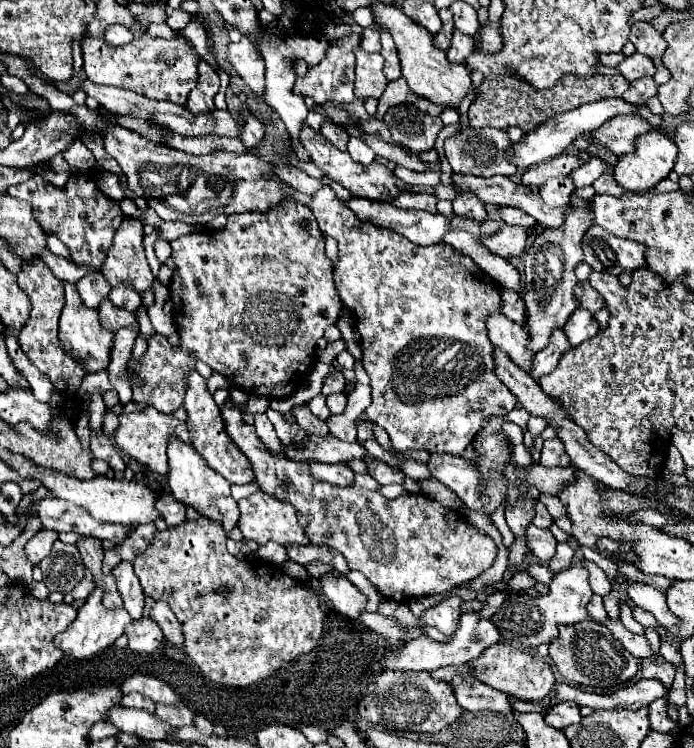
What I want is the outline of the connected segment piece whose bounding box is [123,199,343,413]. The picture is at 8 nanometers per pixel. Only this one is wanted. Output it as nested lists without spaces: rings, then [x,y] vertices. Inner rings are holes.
[[[283,199],[265,213],[233,213],[227,219],[225,229],[207,229],[203,233],[191,233],[173,241],[173,281],[169,285],[171,301],[183,315],[173,315],[179,345],[153,343],[155,351],[147,347],[143,355],[143,369],[137,371],[137,379],[143,379],[143,387],[135,387],[133,401],[123,407],[123,413],[143,411],[147,405],[161,413],[173,413],[183,405],[187,381],[183,375],[183,353],[195,353],[195,357],[217,373],[221,373],[231,387],[249,395],[265,399],[291,397],[305,381],[309,369],[315,363],[317,341],[323,337],[327,325],[333,325],[343,309],[339,293],[333,285],[333,265],[325,255],[325,237],[311,213],[303,203]]]

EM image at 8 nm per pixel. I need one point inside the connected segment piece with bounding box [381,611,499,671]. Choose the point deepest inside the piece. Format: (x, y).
(474, 635)

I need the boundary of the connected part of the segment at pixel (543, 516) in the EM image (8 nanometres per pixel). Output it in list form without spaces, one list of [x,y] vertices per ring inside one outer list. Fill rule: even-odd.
[[[537,501],[537,507],[535,507],[535,519],[533,519],[533,525],[537,527],[551,527],[553,525],[553,517],[549,515],[549,511],[545,509],[545,505],[541,505],[541,501]]]

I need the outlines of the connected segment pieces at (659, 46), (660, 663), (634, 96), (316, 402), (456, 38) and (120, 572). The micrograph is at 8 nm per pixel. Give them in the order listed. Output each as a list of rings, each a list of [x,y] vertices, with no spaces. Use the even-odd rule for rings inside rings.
[[[637,23],[637,25],[633,25],[631,35],[629,35],[629,41],[635,45],[637,53],[647,55],[651,59],[661,57],[663,55],[663,49],[665,49],[663,35],[655,33],[655,29],[649,23]]]
[[[645,659],[645,661],[641,661],[641,673],[643,673],[643,677],[661,679],[661,683],[669,690],[677,671],[675,671],[675,667],[673,667],[671,663],[667,663],[665,659],[655,659],[655,663]]]
[[[643,77],[639,81],[631,81],[629,89],[623,93],[623,101],[633,103],[633,105],[643,105],[647,103],[653,95],[657,95],[657,85],[651,77]]]
[[[317,395],[315,399],[311,399],[311,401],[307,403],[307,407],[309,407],[311,413],[313,413],[315,417],[319,417],[321,421],[327,421],[329,415],[331,415],[331,411],[329,411],[327,405],[325,405],[325,397],[323,397],[323,395]]]
[[[455,31],[453,37],[451,37],[451,47],[447,49],[447,59],[451,63],[463,63],[465,57],[473,51],[473,37],[463,37],[463,33]]]
[[[123,561],[119,563],[113,571],[111,571],[117,579],[117,587],[119,587],[119,593],[123,597],[123,603],[125,603],[125,609],[129,611],[129,615],[133,619],[139,619],[143,615],[143,603],[145,603],[145,593],[143,593],[143,587],[137,579],[137,575],[133,573],[133,563],[129,561]]]

